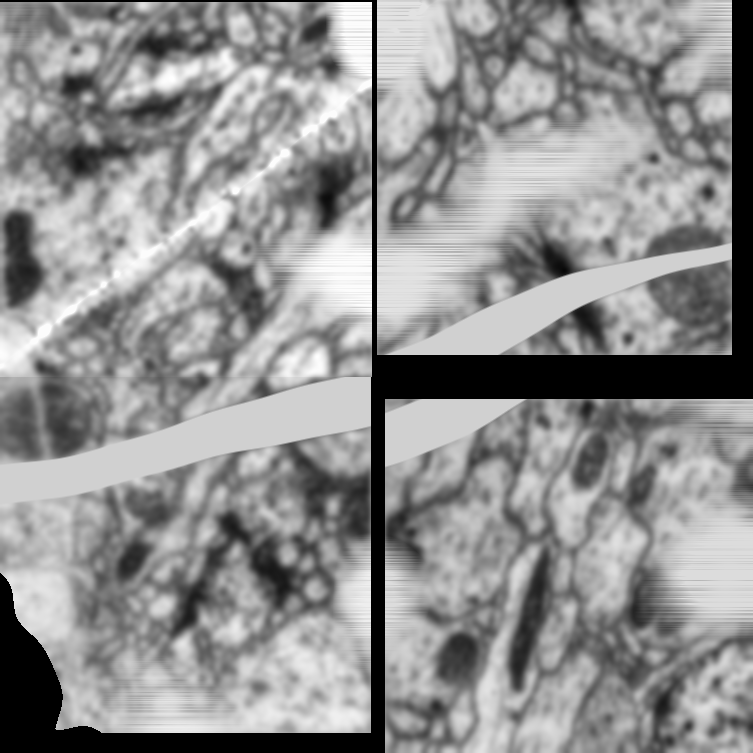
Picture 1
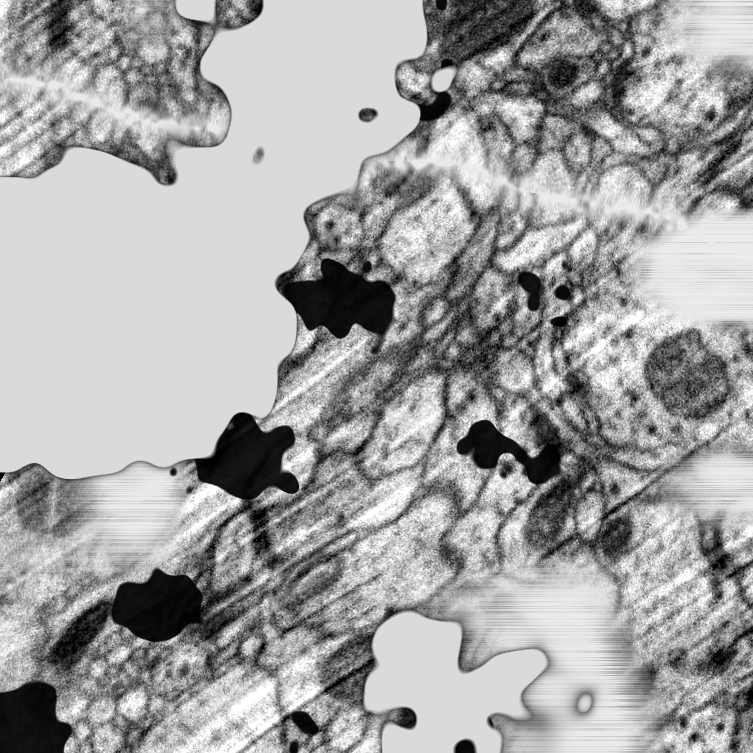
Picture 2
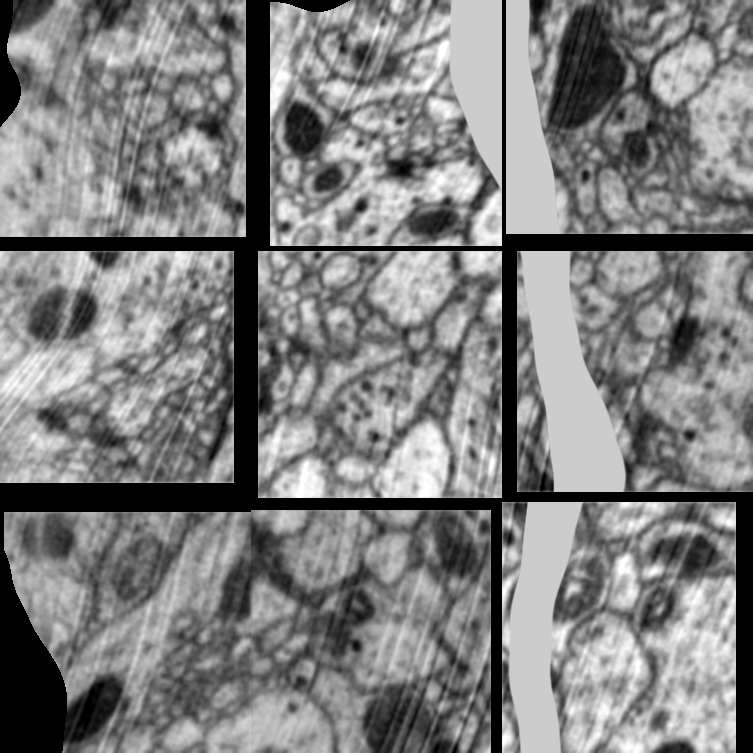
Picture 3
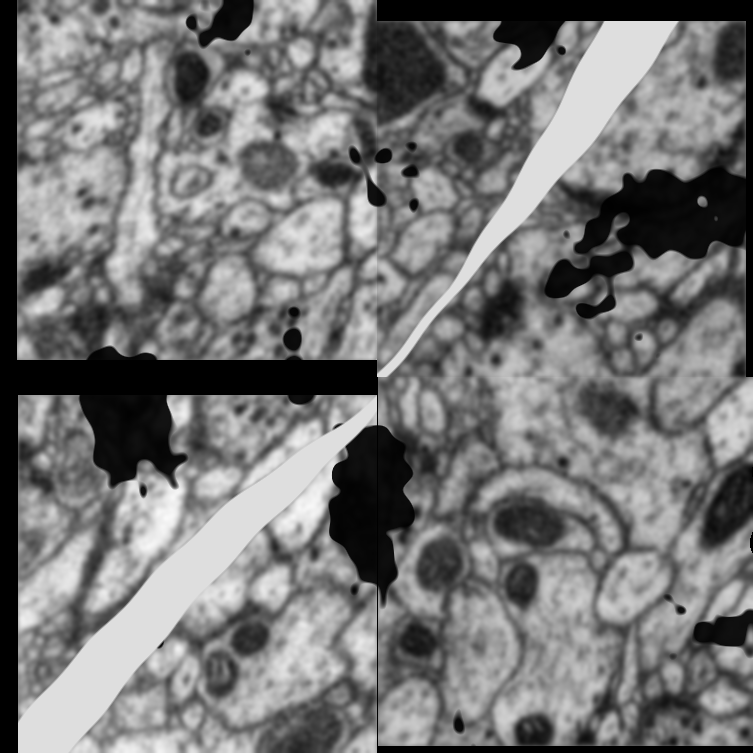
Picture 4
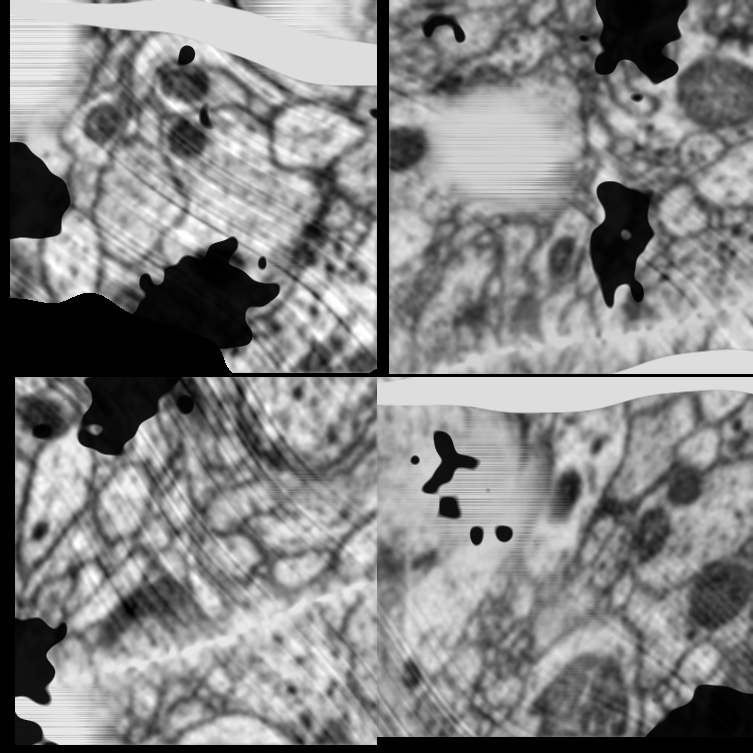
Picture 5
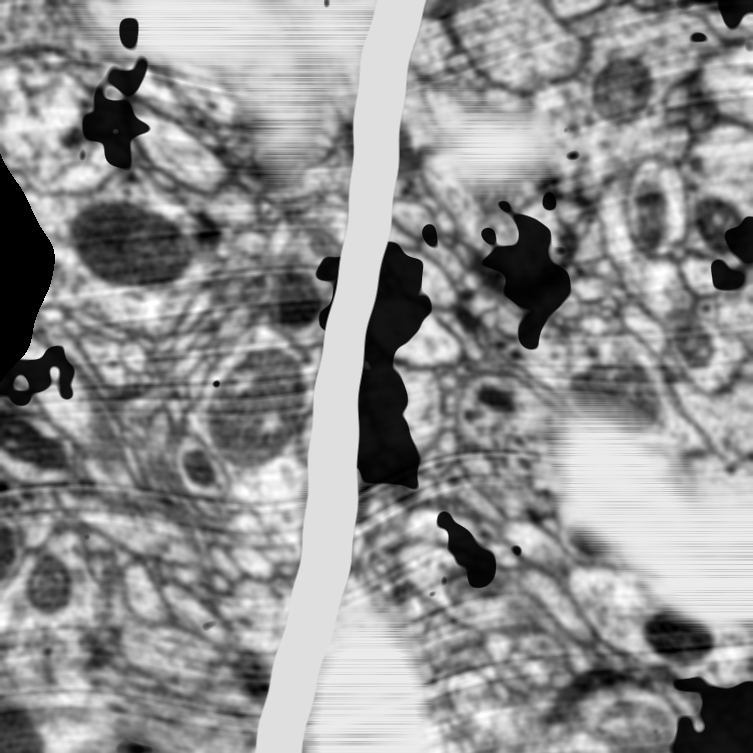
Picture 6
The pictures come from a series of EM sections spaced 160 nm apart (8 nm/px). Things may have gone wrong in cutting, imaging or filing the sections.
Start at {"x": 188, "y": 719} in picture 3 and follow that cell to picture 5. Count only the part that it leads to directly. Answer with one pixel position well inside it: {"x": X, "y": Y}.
{"x": 508, "y": 691}

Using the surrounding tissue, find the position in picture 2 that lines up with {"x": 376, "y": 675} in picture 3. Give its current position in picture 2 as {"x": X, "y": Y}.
{"x": 334, "y": 634}

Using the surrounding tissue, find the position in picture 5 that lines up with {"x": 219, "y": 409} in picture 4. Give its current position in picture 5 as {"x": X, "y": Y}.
{"x": 672, "y": 272}

